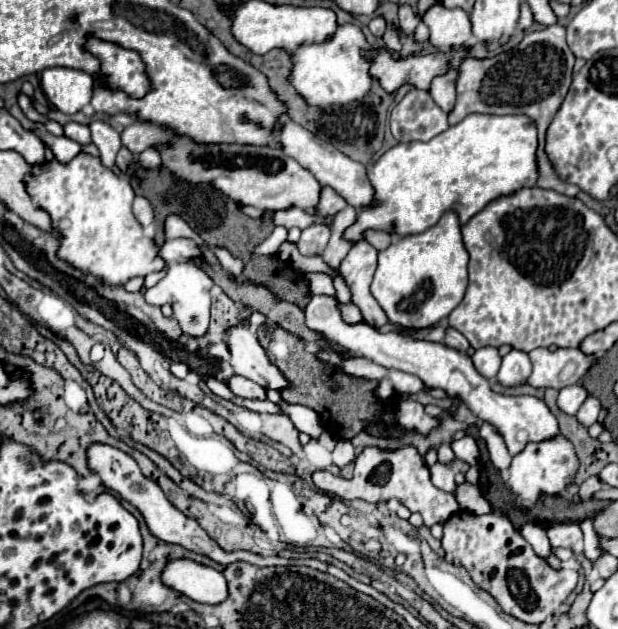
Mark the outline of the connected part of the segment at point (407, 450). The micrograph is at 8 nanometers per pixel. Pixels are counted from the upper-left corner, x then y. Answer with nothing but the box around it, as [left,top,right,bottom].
[313,445,459,527]

